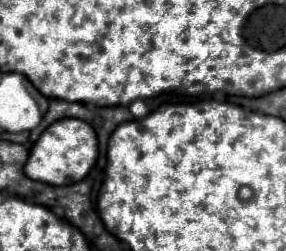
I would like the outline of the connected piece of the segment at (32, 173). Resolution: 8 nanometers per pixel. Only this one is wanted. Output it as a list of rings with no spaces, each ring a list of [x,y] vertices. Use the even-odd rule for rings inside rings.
[[[59,119],[49,125],[31,149],[31,159],[25,163],[29,179],[49,185],[71,185],[81,181],[97,161],[97,135],[93,127],[81,119]]]

